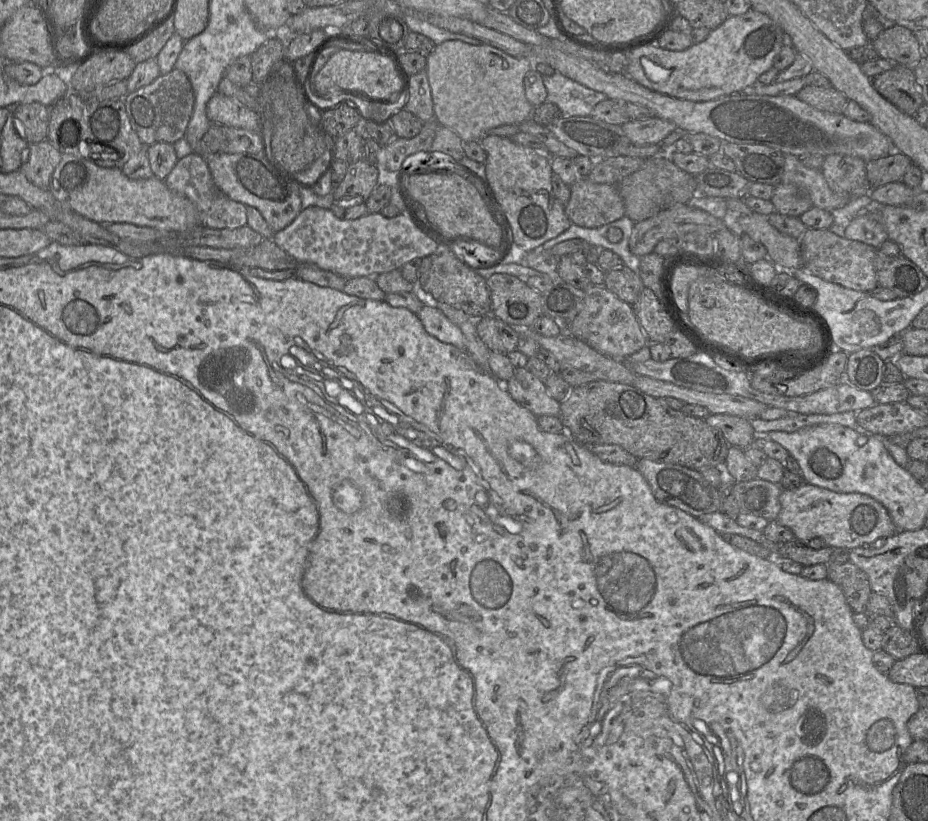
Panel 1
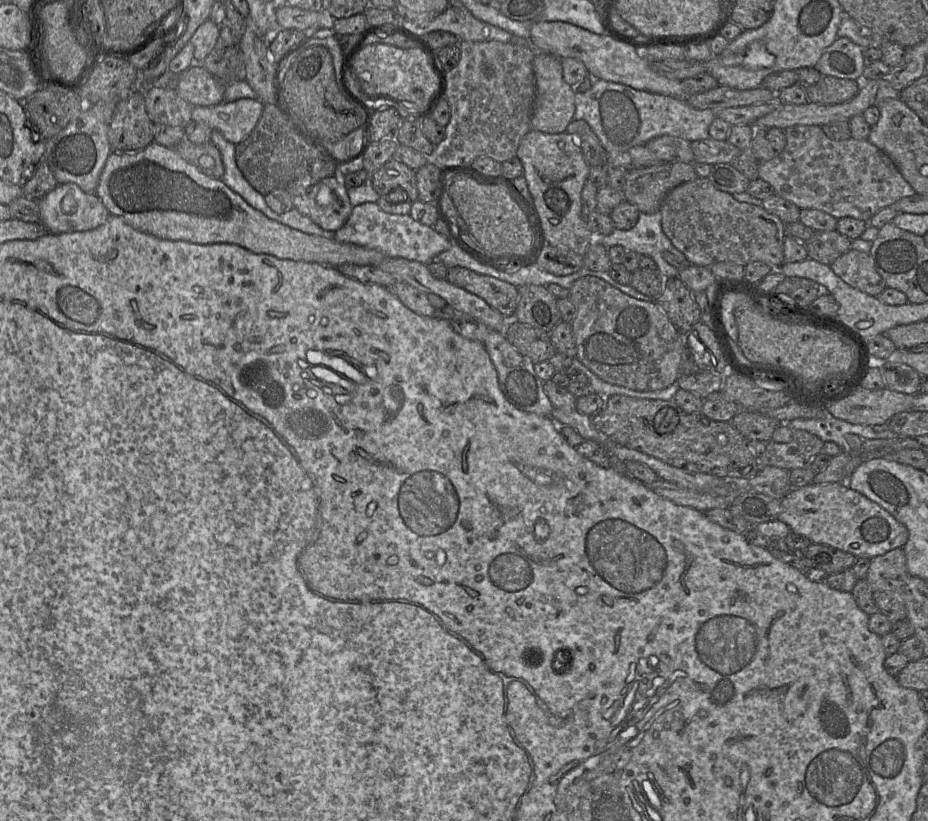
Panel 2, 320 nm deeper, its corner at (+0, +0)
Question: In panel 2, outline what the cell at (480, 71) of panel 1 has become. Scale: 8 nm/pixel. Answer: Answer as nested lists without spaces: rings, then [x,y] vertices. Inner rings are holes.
[[[536,51],[533,60],[533,69],[536,84],[536,96],[530,120],[531,130],[548,134],[559,134],[566,131],[574,120],[575,92],[572,86],[563,79],[561,59],[546,52]]]

